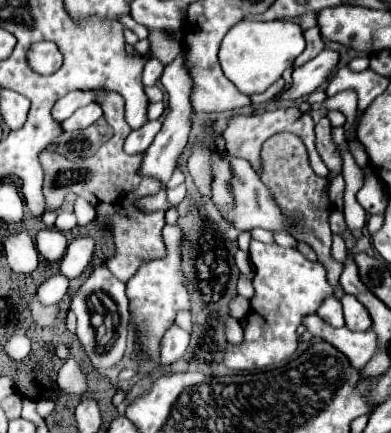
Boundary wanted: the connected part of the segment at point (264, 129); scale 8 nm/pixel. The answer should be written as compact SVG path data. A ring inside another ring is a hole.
M279 108L279 110L271 110L271 112L263 112L263 114L249 114L249 116L243 116L243 114L235 114L227 120L227 128L225 128L225 146L229 150L229 154L233 156L239 156L239 158L245 158L251 162L251 166L257 170L259 166L259 150L261 150L261 144L279 134L279 132L291 132L291 134L297 134L303 142L305 142L305 148L309 155L309 162L314 172L321 177L327 177L329 170L327 166L323 164L317 150L315 150L315 132L313 132L313 118L305 112L301 112L299 108Z

